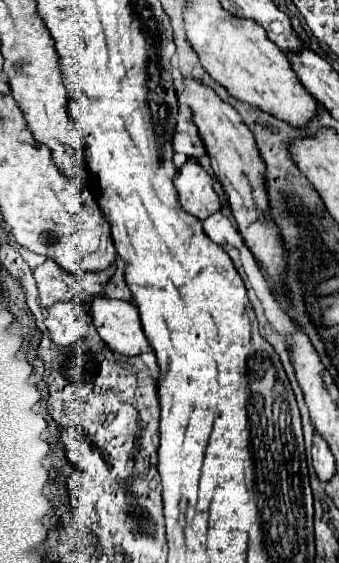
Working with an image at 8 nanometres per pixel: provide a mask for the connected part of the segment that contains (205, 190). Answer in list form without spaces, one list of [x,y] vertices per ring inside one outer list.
[[[189,158],[175,176],[175,190],[179,194],[181,208],[199,220],[205,220],[209,214],[217,212],[221,208],[221,200],[213,188],[213,182],[213,176],[195,158]]]

